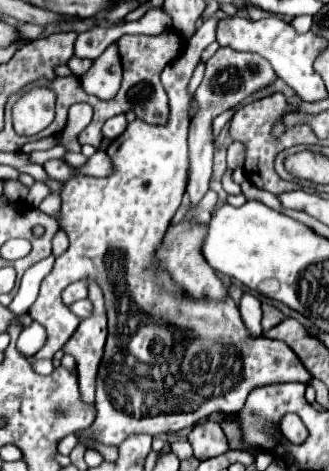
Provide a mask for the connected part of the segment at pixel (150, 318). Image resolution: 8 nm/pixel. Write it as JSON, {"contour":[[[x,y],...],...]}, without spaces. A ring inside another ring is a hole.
{"contour":[[[209,18],[203,22],[201,28],[191,36],[187,42],[185,54],[171,62],[163,74],[161,82],[169,96],[169,120],[161,126],[147,124],[139,118],[135,118],[127,130],[111,140],[109,144],[109,156],[113,160],[113,174],[105,178],[87,178],[87,176],[71,176],[73,168],[67,166],[63,160],[49,160],[45,162],[45,172],[51,178],[63,178],[65,186],[61,192],[61,210],[59,210],[59,228],[67,232],[69,236],[69,248],[55,258],[53,270],[43,278],[39,296],[29,308],[29,316],[45,326],[47,330],[47,342],[45,346],[35,354],[35,358],[53,358],[57,350],[61,350],[67,340],[77,329],[80,319],[75,316],[63,303],[61,293],[67,286],[79,280],[93,280],[105,296],[105,308],[107,308],[107,342],[103,350],[103,358],[97,372],[97,394],[95,394],[95,406],[97,406],[97,418],[93,426],[87,430],[75,432],[79,438],[97,440],[107,446],[117,446],[123,442],[123,438],[131,434],[167,434],[167,432],[179,432],[183,428],[193,426],[203,416],[209,416],[211,412],[223,410],[227,414],[237,414],[251,388],[265,386],[265,384],[279,384],[279,382],[303,382],[309,384],[313,376],[309,370],[301,364],[297,354],[279,340],[269,340],[265,336],[253,340],[249,338],[243,320],[239,316],[239,308],[227,296],[225,300],[207,300],[207,298],[191,298],[185,294],[173,278],[159,270],[155,250],[161,246],[163,236],[171,224],[173,214],[177,212],[181,198],[187,188],[189,180],[189,154],[187,154],[187,130],[189,130],[189,102],[193,96],[187,94],[187,84],[193,76],[195,66],[201,62],[201,52],[205,46],[215,42],[215,28],[217,18]],[[113,272],[123,272],[123,280],[127,286],[127,300],[121,300],[111,282]],[[163,340],[185,340],[189,344],[163,344]],[[155,366],[163,366],[167,370],[155,370]]]}

